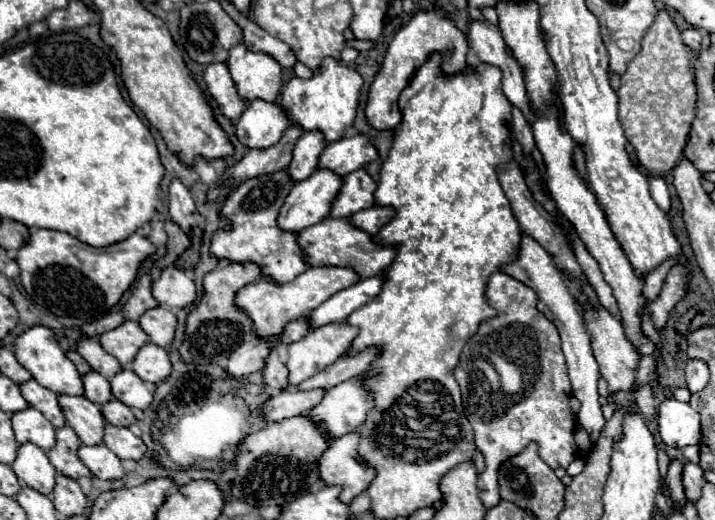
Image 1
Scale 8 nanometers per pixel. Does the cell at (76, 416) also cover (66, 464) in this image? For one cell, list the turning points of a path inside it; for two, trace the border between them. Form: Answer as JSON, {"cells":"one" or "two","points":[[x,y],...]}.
{"cells":"two","points":[[67,424],[70,427],[72,427],[72,429],[74,429],[76,435],[78,435],[80,441],[83,444]]}

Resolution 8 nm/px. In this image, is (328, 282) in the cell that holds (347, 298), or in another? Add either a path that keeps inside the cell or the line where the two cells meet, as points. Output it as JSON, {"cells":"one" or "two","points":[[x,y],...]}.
{"cells":"two","points":[[308,316],[314,309],[322,305],[324,301],[330,299],[332,295],[342,291],[342,289],[351,287],[354,283],[358,283],[360,279]]}

